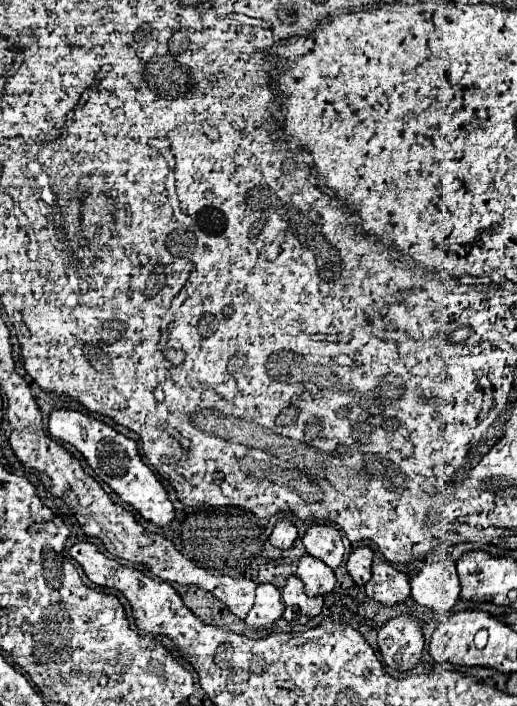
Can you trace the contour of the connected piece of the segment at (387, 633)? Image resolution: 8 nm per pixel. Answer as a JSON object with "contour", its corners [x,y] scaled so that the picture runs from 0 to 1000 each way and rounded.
{"contour":[[[774,870],[750,878],[731,892],[731,915],[747,943],[778,952],[805,943],[820,918],[809,875],[797,870]]]}

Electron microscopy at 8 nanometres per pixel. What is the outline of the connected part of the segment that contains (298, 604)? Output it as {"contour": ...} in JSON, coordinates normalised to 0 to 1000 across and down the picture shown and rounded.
{"contour":[[[576,816],[557,819],[553,830],[545,833],[545,850],[553,858],[545,873],[569,887],[592,884],[623,864],[623,856],[627,856],[619,844],[592,844],[588,824]]]}

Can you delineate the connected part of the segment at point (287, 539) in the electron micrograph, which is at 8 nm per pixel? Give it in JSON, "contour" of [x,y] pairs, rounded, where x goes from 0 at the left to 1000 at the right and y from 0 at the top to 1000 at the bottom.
{"contour":[[[542,734],[522,756],[522,768],[538,776],[561,776],[576,759],[573,745],[557,734]]]}

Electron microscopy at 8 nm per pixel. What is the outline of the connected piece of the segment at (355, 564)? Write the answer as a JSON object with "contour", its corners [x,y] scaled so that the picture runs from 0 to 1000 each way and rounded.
{"contour":[[[692,773],[673,788],[673,802],[669,805],[673,805],[677,816],[685,819],[685,824],[692,830],[704,830],[720,816],[720,807],[716,807],[720,788],[723,788],[723,782],[712,773]]]}

